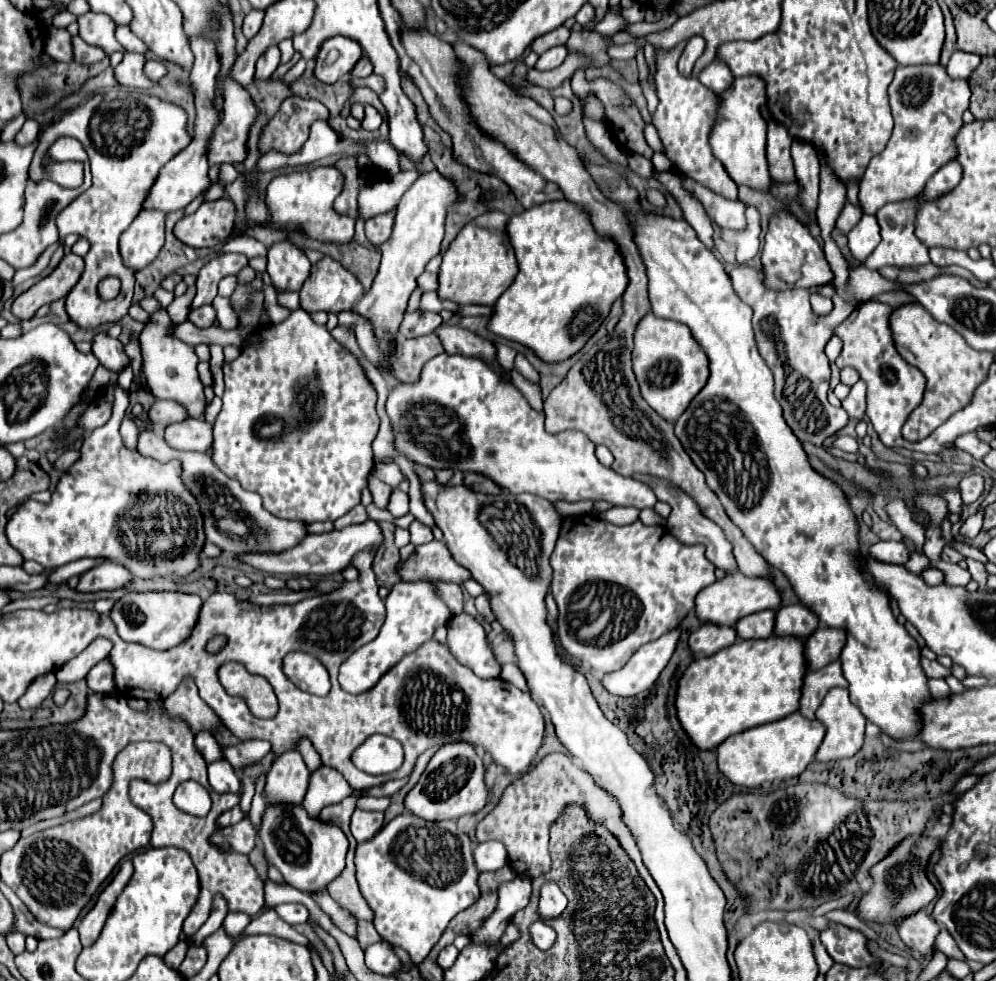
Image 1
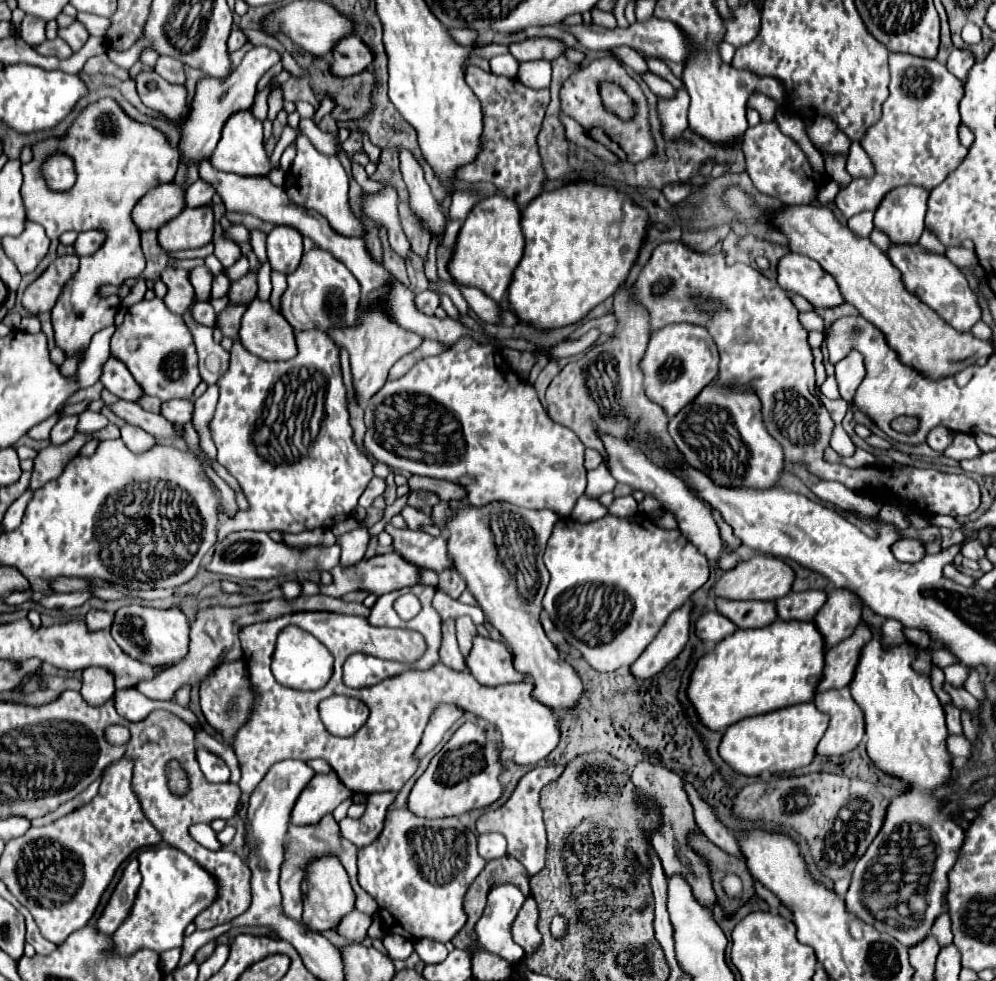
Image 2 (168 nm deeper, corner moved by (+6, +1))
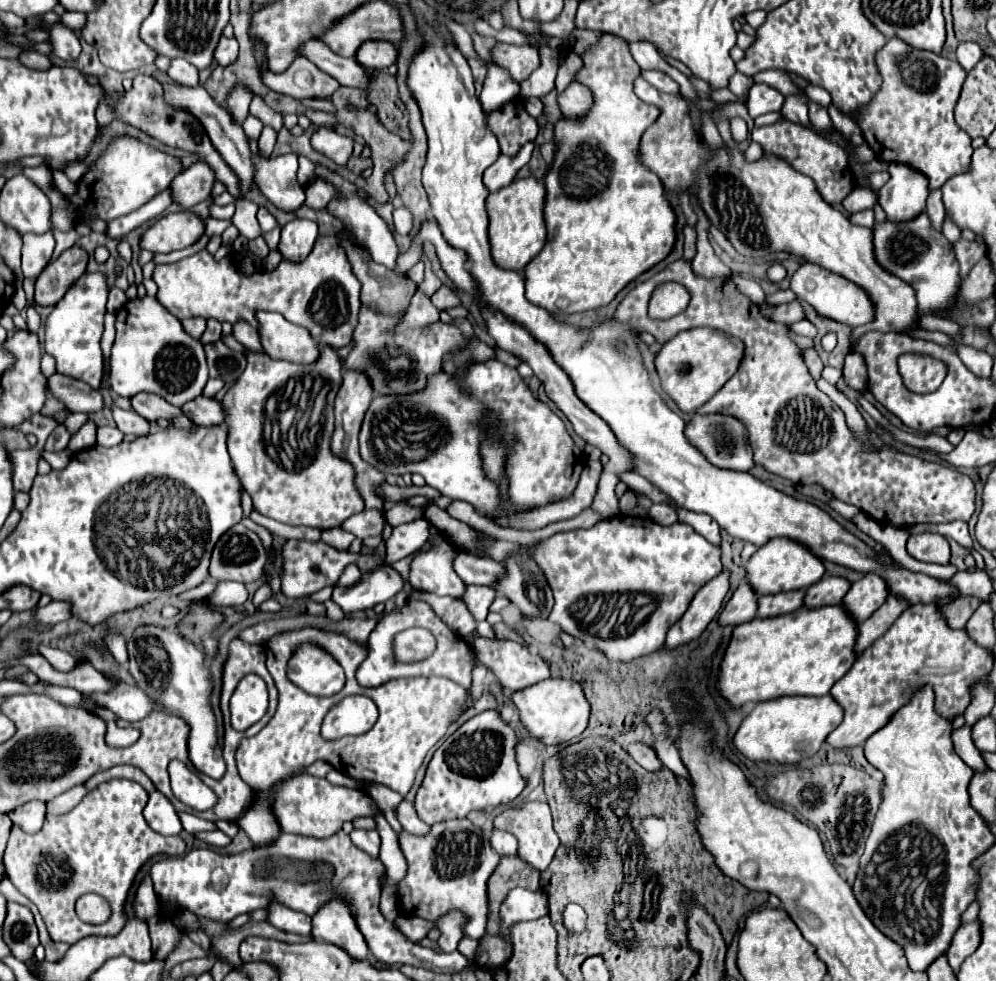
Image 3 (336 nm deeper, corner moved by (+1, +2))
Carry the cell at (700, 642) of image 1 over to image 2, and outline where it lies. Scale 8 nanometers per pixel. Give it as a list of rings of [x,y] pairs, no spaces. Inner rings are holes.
[[[708,612],[696,622],[696,636],[702,642],[716,644],[734,632],[736,632],[736,626],[728,618],[722,618],[718,612]]]

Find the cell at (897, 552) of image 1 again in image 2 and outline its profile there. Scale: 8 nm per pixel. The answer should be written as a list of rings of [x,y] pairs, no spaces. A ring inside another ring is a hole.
[[[900,538],[890,546],[892,554],[900,562],[920,562],[924,558],[924,546],[912,538]]]

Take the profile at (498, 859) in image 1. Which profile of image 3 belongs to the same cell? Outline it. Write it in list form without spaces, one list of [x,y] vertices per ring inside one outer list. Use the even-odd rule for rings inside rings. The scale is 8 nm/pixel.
[[[493,829],[491,847],[493,847],[499,855],[517,855],[517,837],[515,837],[513,833]]]

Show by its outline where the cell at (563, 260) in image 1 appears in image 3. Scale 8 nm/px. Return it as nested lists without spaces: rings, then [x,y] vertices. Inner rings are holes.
[[[603,33],[587,53],[581,53],[581,59],[583,69],[577,71],[575,81],[589,87],[593,93],[593,105],[577,119],[565,117],[555,123],[555,159],[545,177],[547,243],[525,267],[527,299],[549,313],[579,313],[609,305],[625,285],[661,263],[673,251],[677,241],[677,215],[665,195],[663,183],[639,161],[641,135],[657,121],[661,111],[633,93],[633,83],[641,69],[629,53],[629,43],[617,35]]]

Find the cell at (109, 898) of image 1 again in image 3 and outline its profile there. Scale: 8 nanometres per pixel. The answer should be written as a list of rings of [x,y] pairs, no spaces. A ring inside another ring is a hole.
[[[145,877],[145,881],[139,885],[137,889],[137,899],[135,899],[135,915],[143,921],[149,921],[151,917],[155,917],[159,913],[159,905],[157,905],[157,895],[153,891],[151,879]]]

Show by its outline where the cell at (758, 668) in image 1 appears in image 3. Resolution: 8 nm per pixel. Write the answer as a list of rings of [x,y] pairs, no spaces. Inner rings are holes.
[[[843,605],[799,609],[779,617],[755,617],[735,627],[719,675],[719,691],[735,707],[783,695],[821,697],[855,663],[857,623]]]

